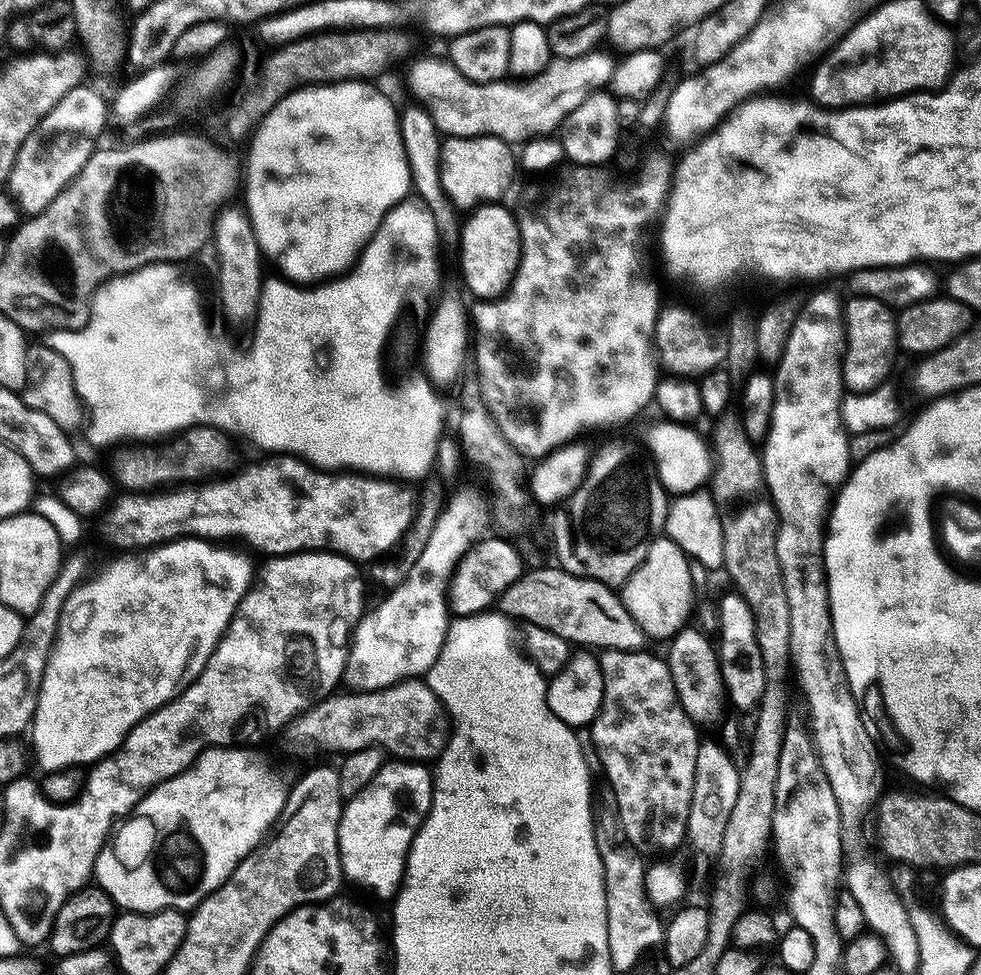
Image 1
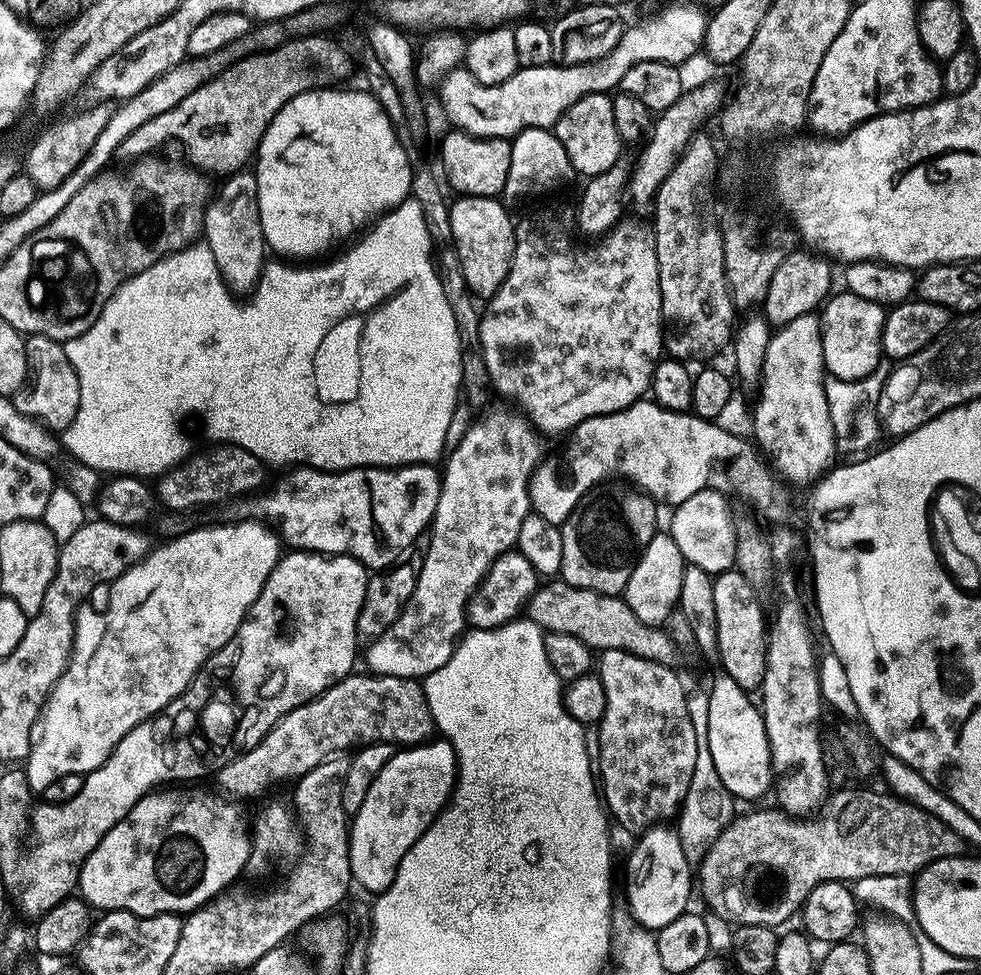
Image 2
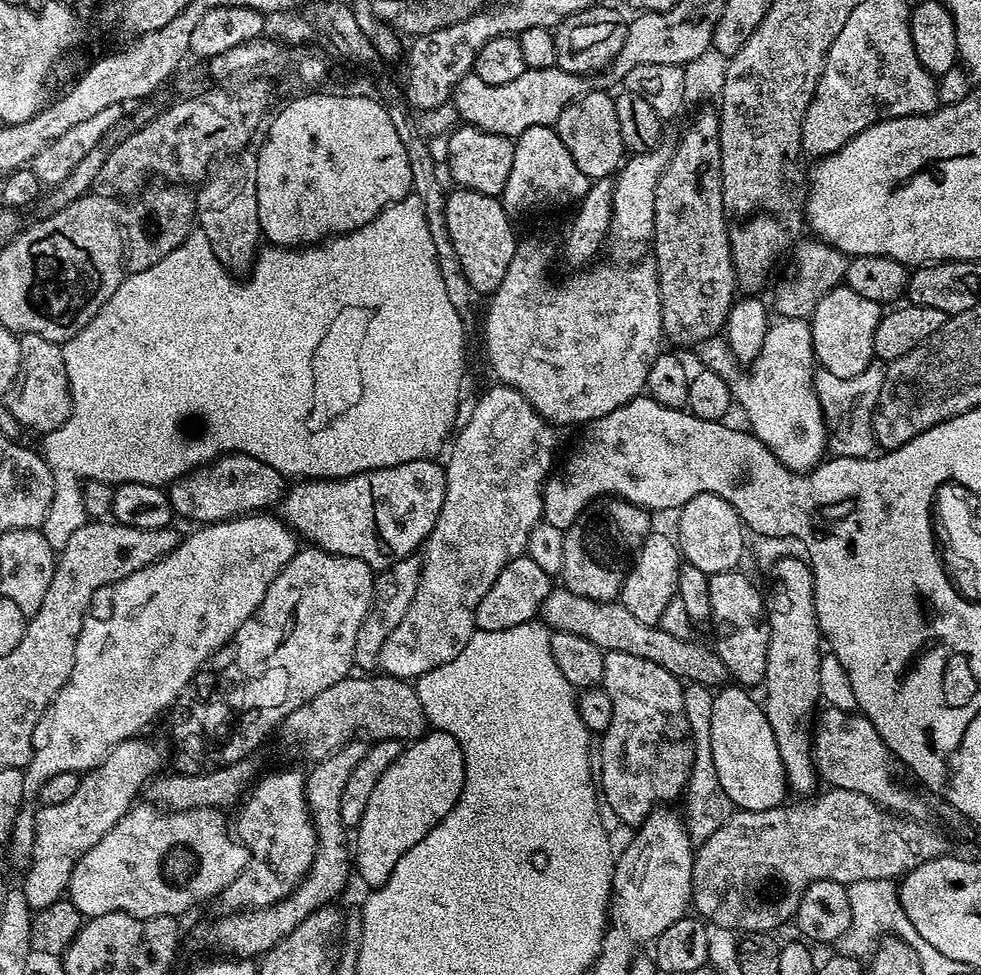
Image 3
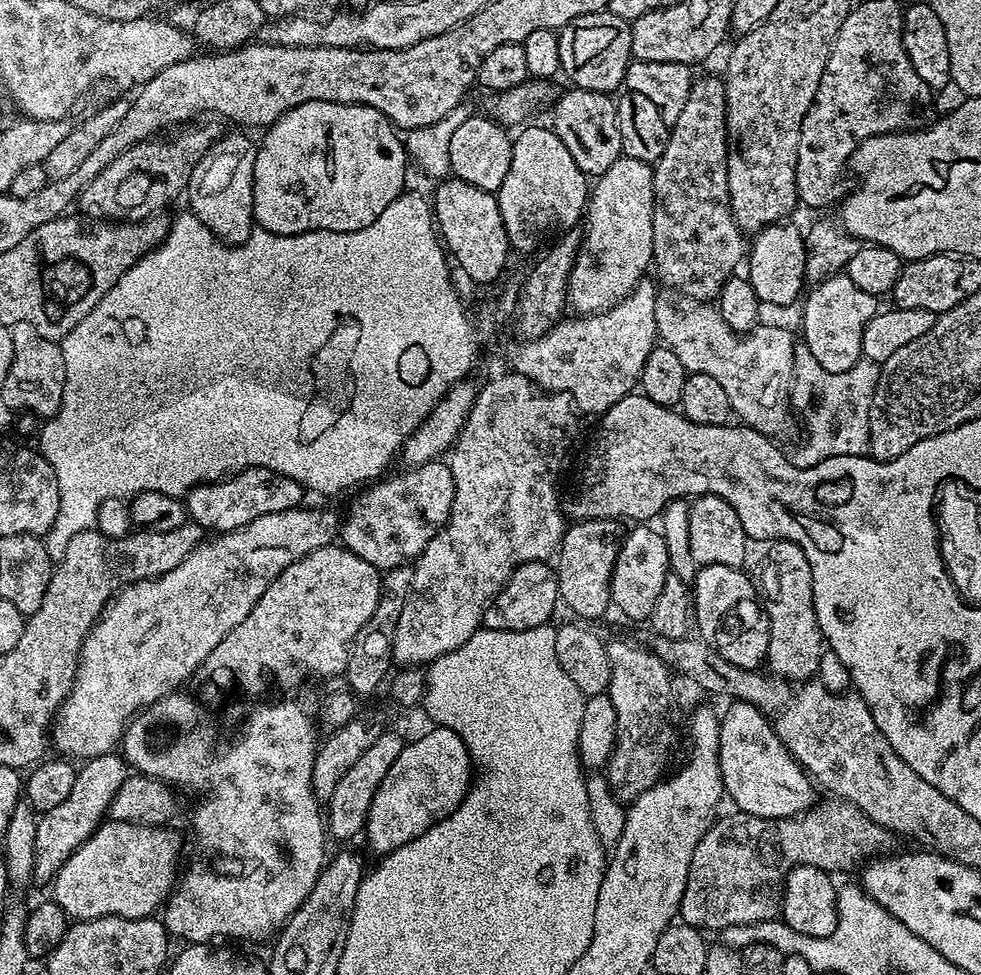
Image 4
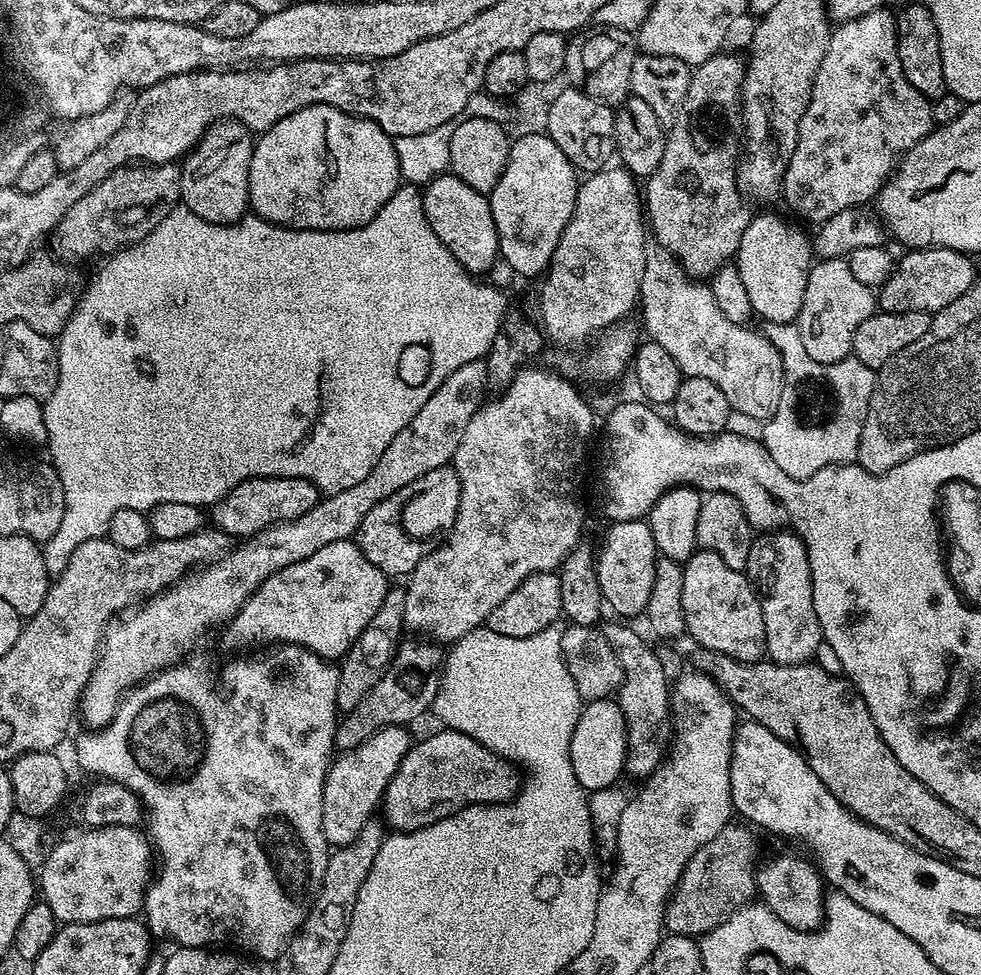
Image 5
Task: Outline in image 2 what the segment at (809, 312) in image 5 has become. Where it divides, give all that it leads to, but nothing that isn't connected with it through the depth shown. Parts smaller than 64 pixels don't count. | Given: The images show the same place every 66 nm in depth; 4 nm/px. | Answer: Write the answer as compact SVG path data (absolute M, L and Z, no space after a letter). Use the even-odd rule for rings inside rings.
M840 290L829 295L822 308L822 354L829 377L838 380L861 380L881 367L882 330L884 329L885 305L858 298L858 294Z

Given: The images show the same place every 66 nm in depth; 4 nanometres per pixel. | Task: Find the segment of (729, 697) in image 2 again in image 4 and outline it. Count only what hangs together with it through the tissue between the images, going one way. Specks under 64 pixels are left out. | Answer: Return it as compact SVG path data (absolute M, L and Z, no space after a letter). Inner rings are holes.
M741 700L727 706L729 708L720 716L720 769L727 799L732 799L739 811L771 820L783 816L799 816L801 812L807 812L814 804L813 781L803 766L788 753L778 734L772 729L771 720L767 720L754 706Z

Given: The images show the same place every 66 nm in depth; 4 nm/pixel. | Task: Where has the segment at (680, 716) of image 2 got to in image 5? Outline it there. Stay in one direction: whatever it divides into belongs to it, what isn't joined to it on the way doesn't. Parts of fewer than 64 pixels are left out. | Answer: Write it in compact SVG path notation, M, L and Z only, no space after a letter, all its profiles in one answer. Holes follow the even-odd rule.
M616 622L620 624L603 625L602 631L606 642L610 642L610 646L614 650L614 654L620 659L622 666L622 682L618 689L618 703L624 721L626 722L626 730L628 731L628 753L626 754L626 762L624 763L624 771L630 777L644 776L651 777L652 773L659 768L664 757L671 745L674 735L674 717L672 715L672 697L670 695L670 676L664 673L664 664L658 657L652 653L652 648L631 628L631 623Z

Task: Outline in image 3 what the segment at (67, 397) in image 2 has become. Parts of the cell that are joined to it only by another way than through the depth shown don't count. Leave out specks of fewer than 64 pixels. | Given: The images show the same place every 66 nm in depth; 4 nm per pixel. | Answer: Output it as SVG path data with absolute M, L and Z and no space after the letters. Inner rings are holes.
M29 332L20 336L20 349L20 372L10 390L2 397L3 407L8 409L17 425L23 429L33 428L39 434L58 430L72 413L72 391L64 361L64 349L52 340Z

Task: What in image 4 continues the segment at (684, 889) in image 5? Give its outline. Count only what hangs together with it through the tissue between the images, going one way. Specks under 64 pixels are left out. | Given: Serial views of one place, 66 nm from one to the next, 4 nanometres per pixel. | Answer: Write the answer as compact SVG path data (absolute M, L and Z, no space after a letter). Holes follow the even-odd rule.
M828 798L825 804L819 804L799 816L783 816L777 820L739 810L733 811L733 816L721 815L702 842L694 846L679 919L701 930L723 930L770 920L777 915L778 900L764 896L764 891L771 886L772 880L779 881L787 876L790 869L805 864L837 874L893 851L893 833L875 824L858 806L839 798Z

